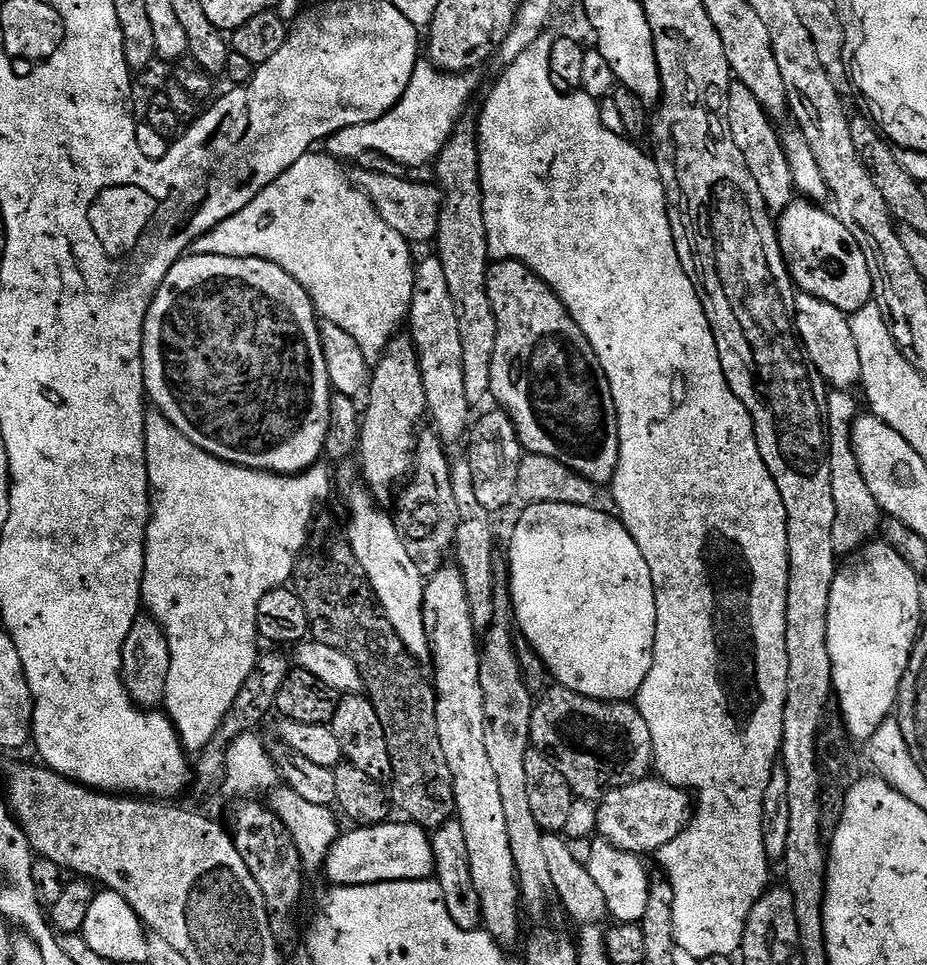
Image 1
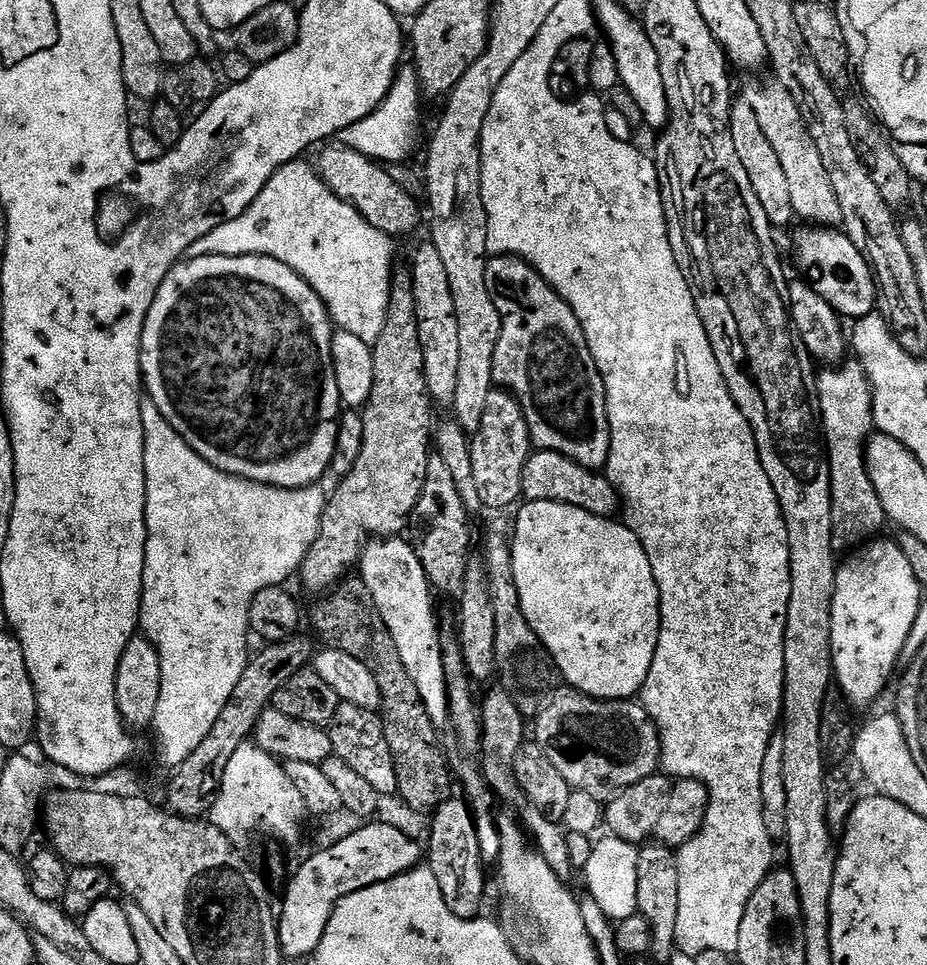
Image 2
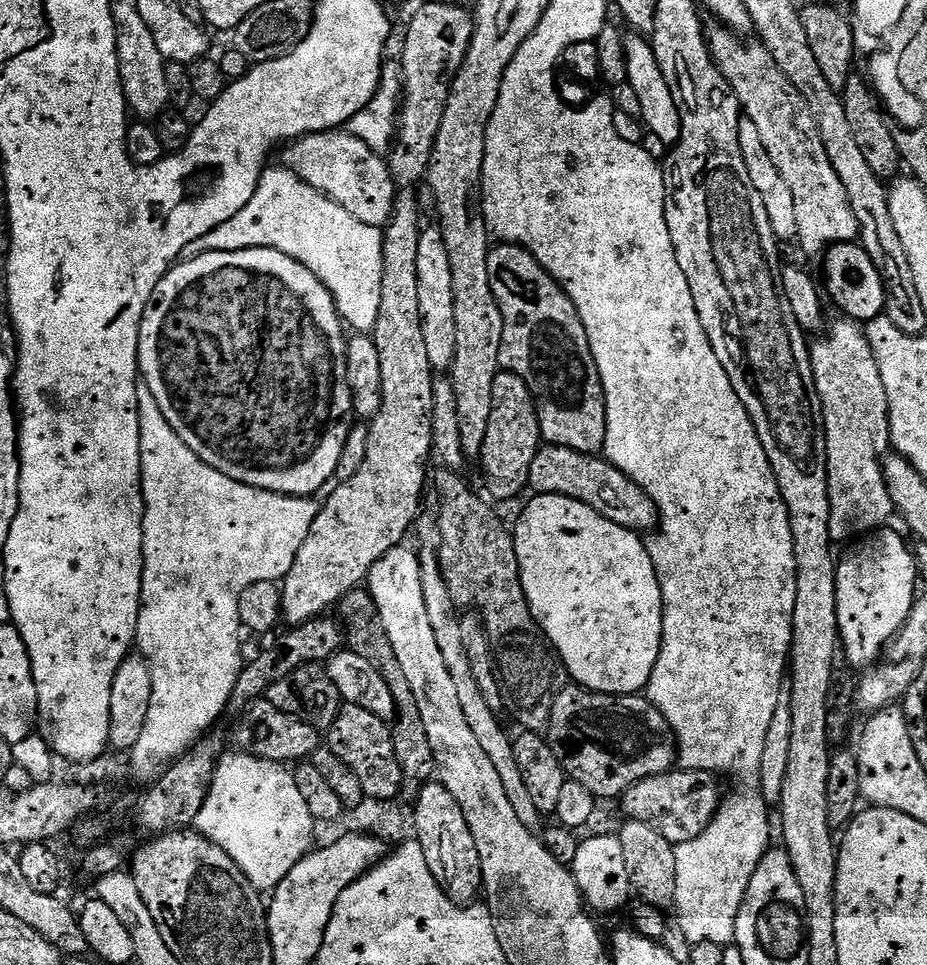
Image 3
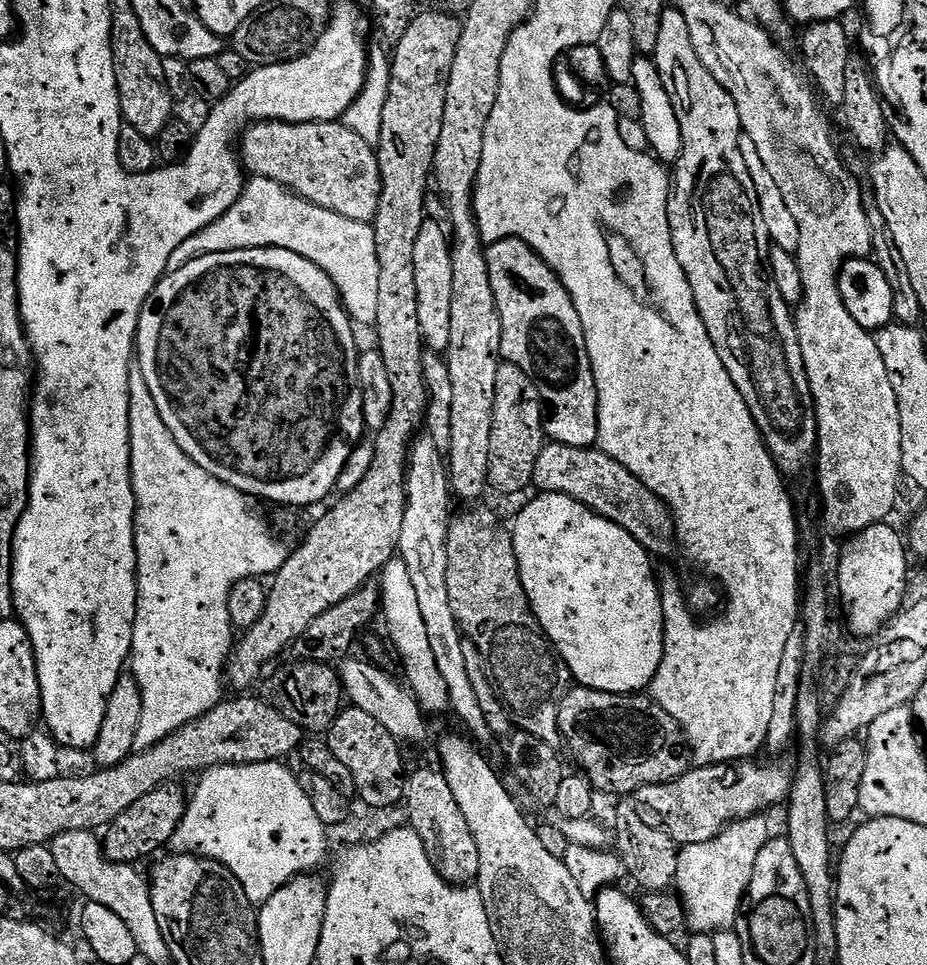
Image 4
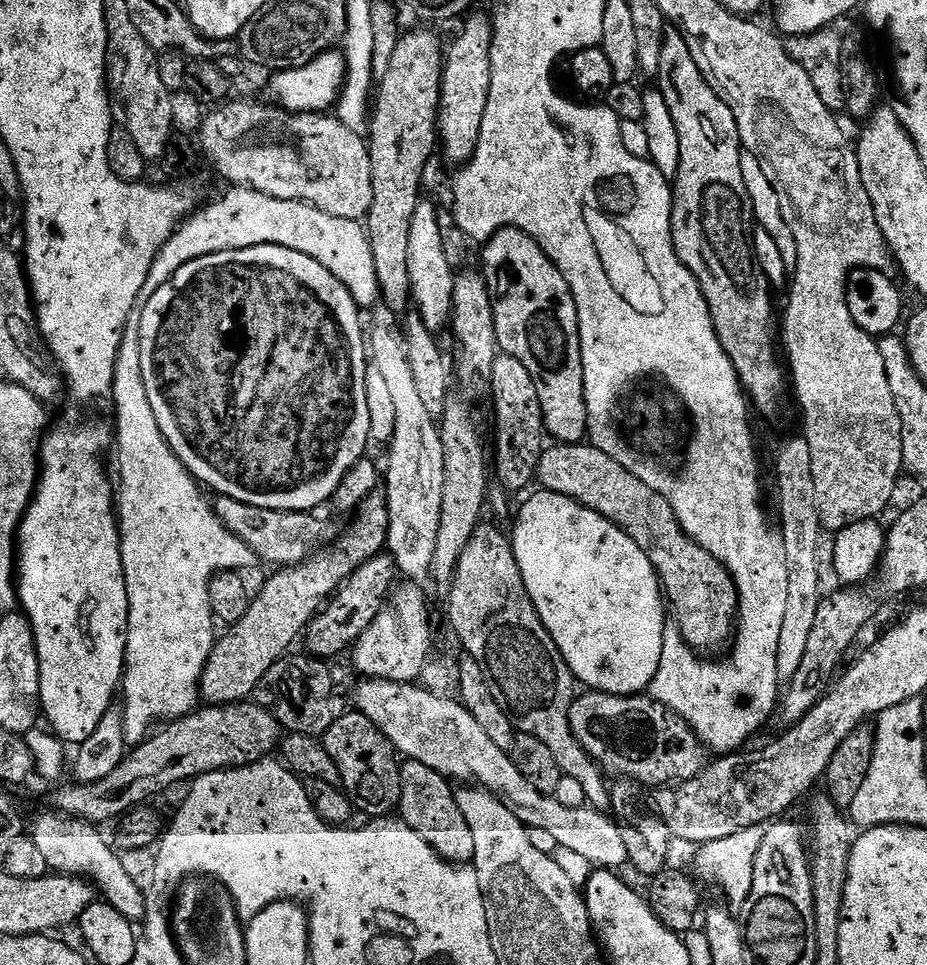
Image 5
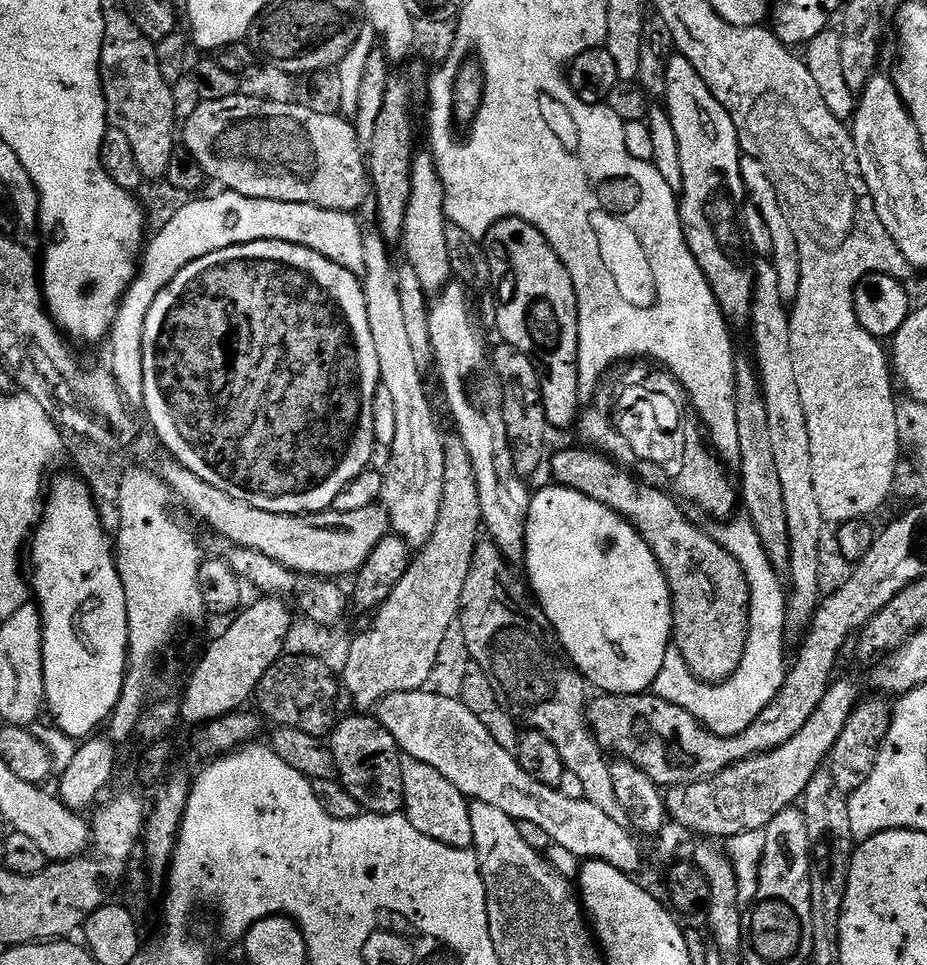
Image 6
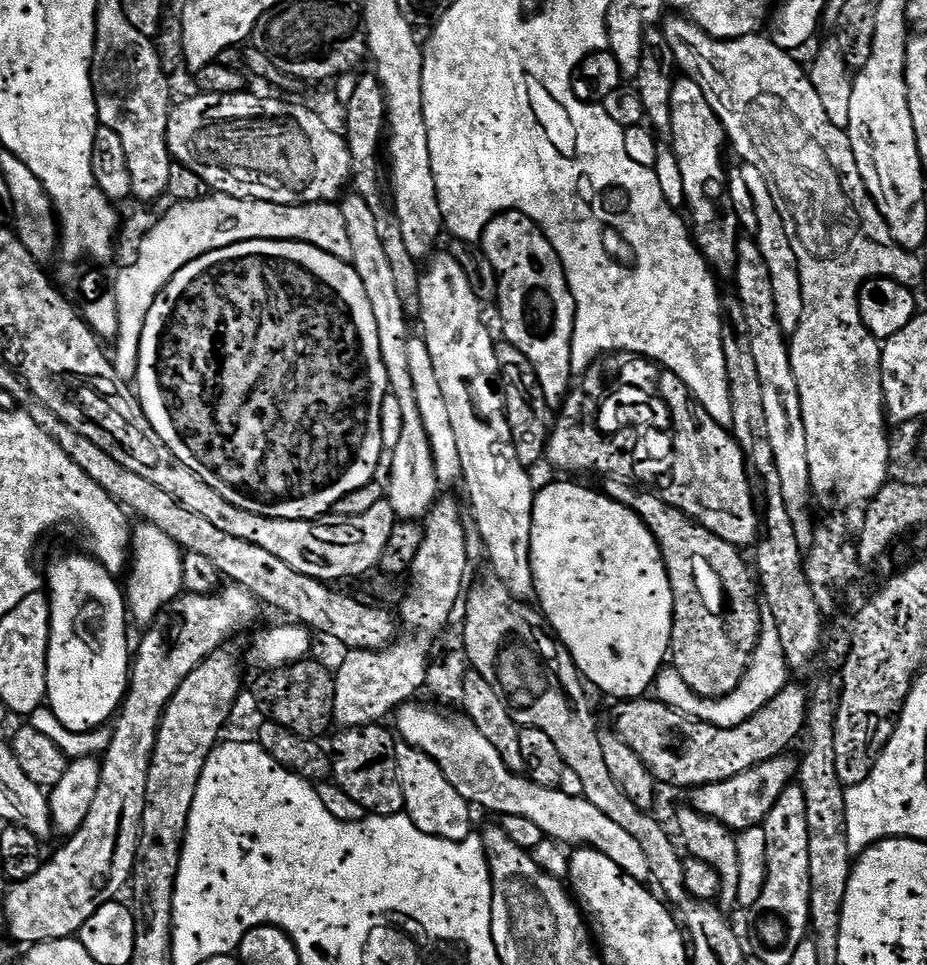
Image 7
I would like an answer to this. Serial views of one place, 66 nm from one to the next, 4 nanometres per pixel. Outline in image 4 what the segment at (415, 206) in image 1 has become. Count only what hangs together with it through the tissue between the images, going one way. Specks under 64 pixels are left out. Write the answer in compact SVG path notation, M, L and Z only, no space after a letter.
M253 122L239 137L238 155L241 165L252 176L270 178L314 206L342 214L342 218L371 224L378 214L382 182L376 149L342 122Z

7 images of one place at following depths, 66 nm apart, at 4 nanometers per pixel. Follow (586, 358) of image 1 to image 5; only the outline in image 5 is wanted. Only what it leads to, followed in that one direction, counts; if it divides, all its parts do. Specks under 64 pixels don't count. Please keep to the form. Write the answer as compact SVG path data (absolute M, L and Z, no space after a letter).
M517 228L498 230L483 248L482 275L492 295L499 351L518 358L518 362L530 370L547 435L562 444L581 443L588 435L588 415L580 323L574 294L566 278L562 278L562 270L550 262L542 246L538 246L530 234Z

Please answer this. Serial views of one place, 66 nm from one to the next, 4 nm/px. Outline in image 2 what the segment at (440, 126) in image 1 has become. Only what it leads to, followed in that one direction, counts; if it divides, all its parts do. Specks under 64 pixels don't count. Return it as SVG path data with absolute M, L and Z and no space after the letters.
M401 67L386 99L369 116L362 118L362 122L356 124L354 147L363 156L370 156L385 165L407 161L407 156L415 150L416 139L420 136L420 96L422 89L415 67Z

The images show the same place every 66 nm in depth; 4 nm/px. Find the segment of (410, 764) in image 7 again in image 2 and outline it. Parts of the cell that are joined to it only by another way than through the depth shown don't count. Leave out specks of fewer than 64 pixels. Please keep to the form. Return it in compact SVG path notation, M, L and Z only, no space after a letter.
M445 798L436 805L427 825L426 867L438 878L438 890L450 906L450 914L463 920L475 920L481 915L480 903L484 900L484 863L480 848L480 835L476 833L474 813L463 799Z

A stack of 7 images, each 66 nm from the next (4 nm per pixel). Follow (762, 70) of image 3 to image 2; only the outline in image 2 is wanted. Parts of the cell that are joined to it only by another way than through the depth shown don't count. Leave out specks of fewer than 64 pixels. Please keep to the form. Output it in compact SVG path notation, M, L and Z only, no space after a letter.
M769 82L768 85L752 84L742 92L742 99L750 106L750 110L754 110L766 139L770 146L774 146L774 154L778 154L778 162L782 162L782 171L790 182L790 202L794 202L796 216L812 226L839 225L842 221L842 206L838 206L838 198L834 194L834 186L830 186L830 174L826 174L822 154L818 154L814 138L810 138L810 130L790 90L775 82Z

